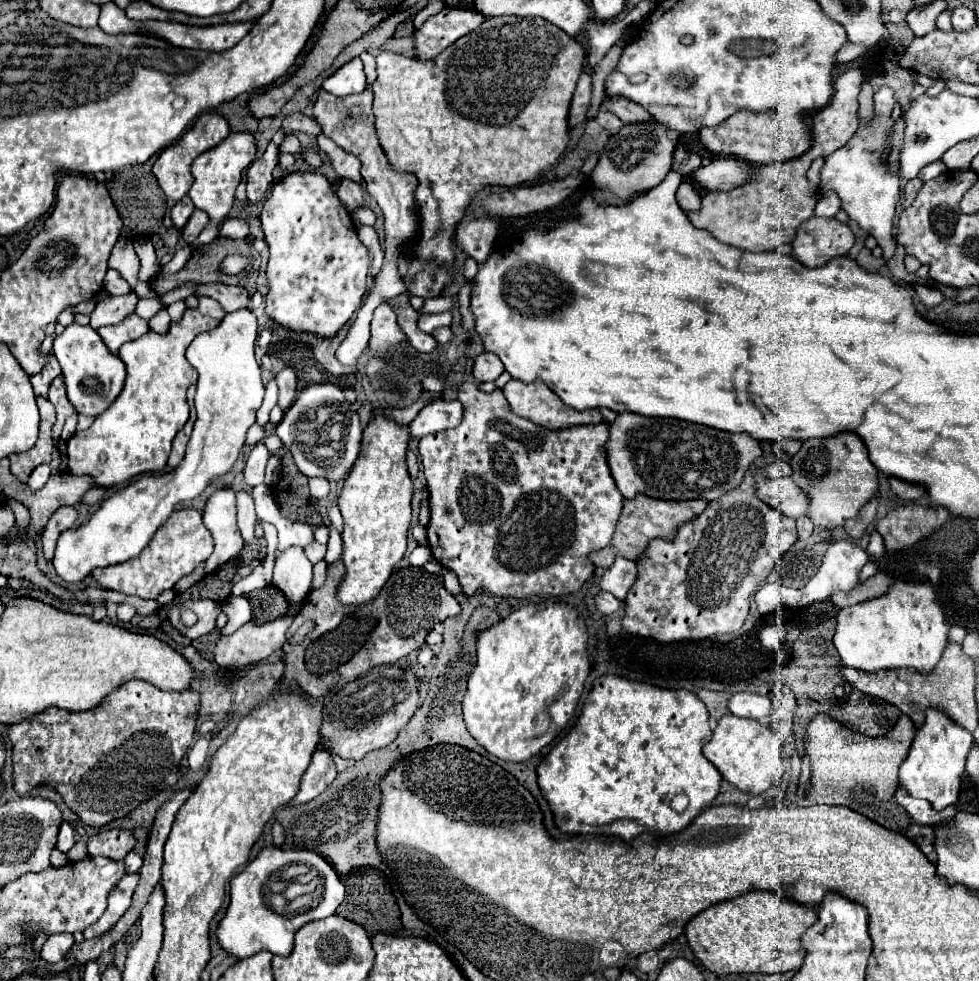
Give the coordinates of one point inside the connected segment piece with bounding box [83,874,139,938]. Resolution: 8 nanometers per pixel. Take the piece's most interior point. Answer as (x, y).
(120, 899)

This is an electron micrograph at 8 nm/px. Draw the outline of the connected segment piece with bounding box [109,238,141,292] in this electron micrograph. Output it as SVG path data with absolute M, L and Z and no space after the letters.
M123 238L117 240L117 244L113 246L113 252L111 252L111 258L109 258L109 268L119 270L121 276L129 282L131 292L135 292L135 286L139 282L141 262L139 262L139 258L133 250L133 244L129 240L123 240Z

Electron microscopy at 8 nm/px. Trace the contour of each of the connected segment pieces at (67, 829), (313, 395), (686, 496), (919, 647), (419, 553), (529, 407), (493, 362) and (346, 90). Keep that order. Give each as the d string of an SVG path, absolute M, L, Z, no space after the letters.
M63 822L63 824L61 824L61 830L59 830L59 842L57 842L57 848L59 848L61 852L67 852L73 844L75 844L73 828L71 828L69 822Z
M335 384L307 386L285 412L277 426L277 436L291 450L295 464L305 476L323 476L331 482L341 480L359 456L361 424L353 404L345 402L345 396Z
M631 412L617 416L607 442L611 474L625 498L641 492L661 500L719 500L743 482L743 474L759 456L759 442L747 434L731 434L675 418L647 418Z
M895 580L881 598L839 610L833 644L841 662L849 668L865 672L877 672L881 668L915 668L927 674L935 668L945 650L947 632L949 624L935 602L933 586L927 582Z
M417 546L409 556L413 566L423 566L429 562L429 558L431 558L431 552L429 552L429 548L423 548L423 546Z
M509 380L503 388L505 392L505 398L509 400L511 404L511 410L521 416L521 418L527 418L531 420L533 424L539 424L543 428L549 428L549 430L563 430L563 428L571 428L571 426L581 426L581 424L599 424L603 422L599 410L573 410L569 406L565 406L559 396L547 386L543 384L541 380L537 382L531 382L531 384L525 384L521 380Z
M483 352L475 358L475 366L473 366L473 374L479 382L495 382L501 374L505 372L503 362L491 354L491 352Z
M353 58L345 66L341 66L333 76L329 76L323 82L323 88L335 96L349 96L349 94L361 94L367 88L363 62L359 58Z

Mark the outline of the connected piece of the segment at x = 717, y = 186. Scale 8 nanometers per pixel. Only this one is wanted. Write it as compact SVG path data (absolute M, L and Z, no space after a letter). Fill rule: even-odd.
M715 158L707 166L699 166L691 172L691 180L705 190L733 190L747 180L749 166L735 158Z

